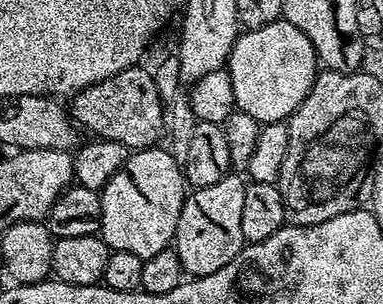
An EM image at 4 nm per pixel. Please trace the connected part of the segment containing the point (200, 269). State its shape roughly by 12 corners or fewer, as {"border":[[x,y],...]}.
{"border":[[246,182],[186,196],[172,248],[190,278],[245,248]]}

